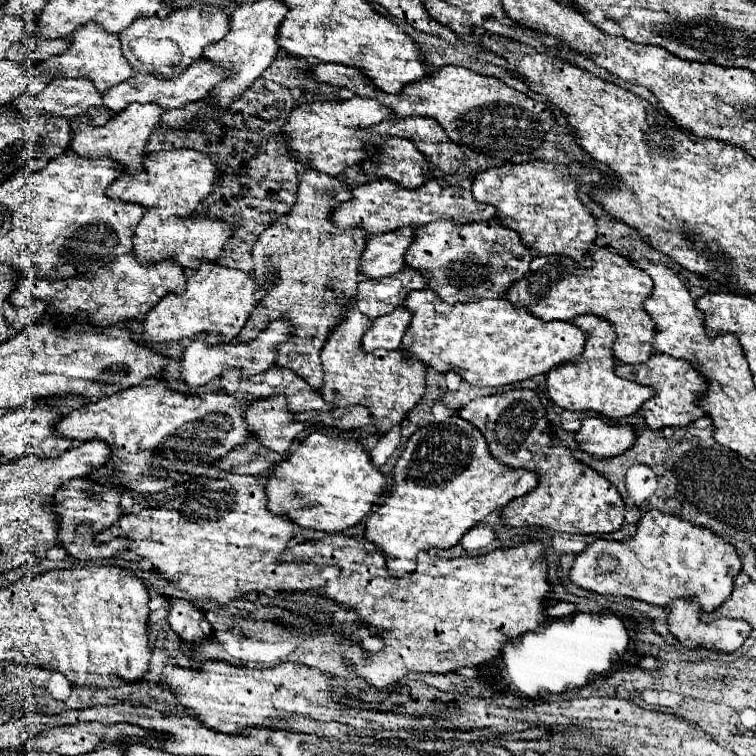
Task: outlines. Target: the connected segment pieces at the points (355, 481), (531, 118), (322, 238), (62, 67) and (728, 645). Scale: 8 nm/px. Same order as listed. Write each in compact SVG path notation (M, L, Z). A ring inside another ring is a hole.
M315 431L287 459L275 465L265 483L265 493L267 509L273 515L285 515L303 529L339 533L369 515L385 493L385 487L383 473L371 465L361 443Z
M315 63L311 65L311 75L325 85L353 89L359 97L371 97L381 101L387 109L393 109L395 117L411 117L423 115L435 119L449 139L465 149L475 153L489 155L497 161L511 161L515 155L529 157L529 151L541 147L543 133L549 133L555 125L555 115L547 107L547 103L535 101L525 93L519 93L507 87L503 81L473 73L463 67L439 67L429 69L423 81L415 81L405 85L401 93L387 95L373 87L373 83L355 67L345 65L327 65Z
M309 167L299 171L297 203L291 213L279 217L269 225L253 247L255 271L253 277L259 287L265 287L261 303L255 307L247 325L235 341L253 341L257 333L267 329L275 319L291 325L291 339L277 346L277 367L287 367L305 379L315 391L321 391L323 370L320 353L329 339L329 329L345 317L341 305L355 297L359 283L359 257L365 249L367 233L361 229L337 229L331 221L331 211L343 201L351 199L351 189L339 177L329 177ZM271 273L277 279L271 279Z
M87 23L73 31L71 45L65 53L47 57L35 67L29 67L29 75L51 75L51 77L87 77L99 93L109 91L113 85L129 79L133 75L131 65L125 61L121 53L121 43L117 35L109 35L97 23Z
M677 599L671 603L669 617L667 617L667 629L675 639L679 639L689 649L703 647L707 651L721 651L721 653L735 653L751 633L749 623L737 621L737 619L717 619L711 623L699 621L699 605L689 599L685 599L685 601Z

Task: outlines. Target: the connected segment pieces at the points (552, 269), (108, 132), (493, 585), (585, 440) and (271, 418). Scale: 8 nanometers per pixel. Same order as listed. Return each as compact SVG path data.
M599 248L592 256L593 266L583 269L571 257L535 257L529 267L529 277L515 281L505 299L515 309L525 309L543 321L571 321L577 315L591 313L607 319L615 327L617 339L611 345L613 357L619 363L643 363L653 353L655 327L651 317L643 311L643 301L653 289L649 275L629 259L613 254L607 248Z
M131 103L127 109L117 113L107 121L103 127L93 127L87 123L85 117L75 117L69 119L71 125L71 143L69 151L77 153L79 157L89 157L89 159L113 159L123 167L123 173L135 173L141 167L143 161L143 147L153 133L153 129L159 123L159 115L163 111L153 105L153 103Z
M327 535L319 541L291 539L285 559L323 559L323 565L339 567L341 581L329 581L323 587L321 597L327 597L337 605L349 605L351 611L361 617L363 625L375 627L377 637L383 641L383 649L379 653L367 653L361 663L351 663L349 669L377 691L389 691L407 673L449 673L461 667L477 667L481 663L487 663L501 653L507 641L537 629L545 621L543 597L551 589L547 583L547 565L543 561L543 551L545 545L541 541L535 541L511 549L495 549L479 557L435 559L435 563L427 551L421 551L417 557L417 571L403 579L391 577L385 569L383 555L373 547L359 543L357 537Z
M589 417L583 421L581 429L575 433L579 447L599 459L609 459L621 455L629 445L633 445L633 427L611 425L605 419Z
M283 395L251 401L245 407L245 423L263 447L281 455L287 453L295 437L305 431L303 423L293 421Z

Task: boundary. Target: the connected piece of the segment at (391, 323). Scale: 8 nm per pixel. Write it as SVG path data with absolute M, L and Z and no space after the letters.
M405 307L375 319L363 337L361 347L367 353L373 353L375 349L389 349L389 351L399 349L405 329L409 327L409 321L411 321L411 315L407 313Z

